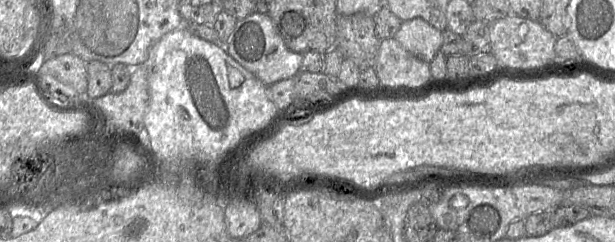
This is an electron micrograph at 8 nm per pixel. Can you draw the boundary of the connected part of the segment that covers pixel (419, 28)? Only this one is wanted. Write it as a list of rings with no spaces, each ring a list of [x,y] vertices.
[[[422,18],[403,21],[394,38],[413,56],[430,63],[440,51],[443,33]]]

